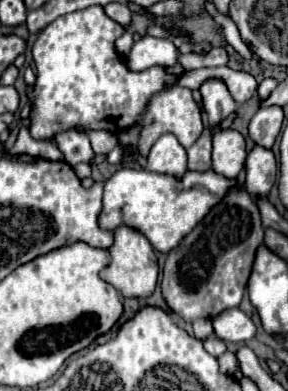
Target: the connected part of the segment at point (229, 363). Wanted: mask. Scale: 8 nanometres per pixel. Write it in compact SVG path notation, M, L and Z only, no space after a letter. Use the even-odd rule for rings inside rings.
M227 351L225 355L219 357L219 369L221 369L221 373L225 373L225 375L233 375L235 365L237 365L237 357L235 357L233 353Z

